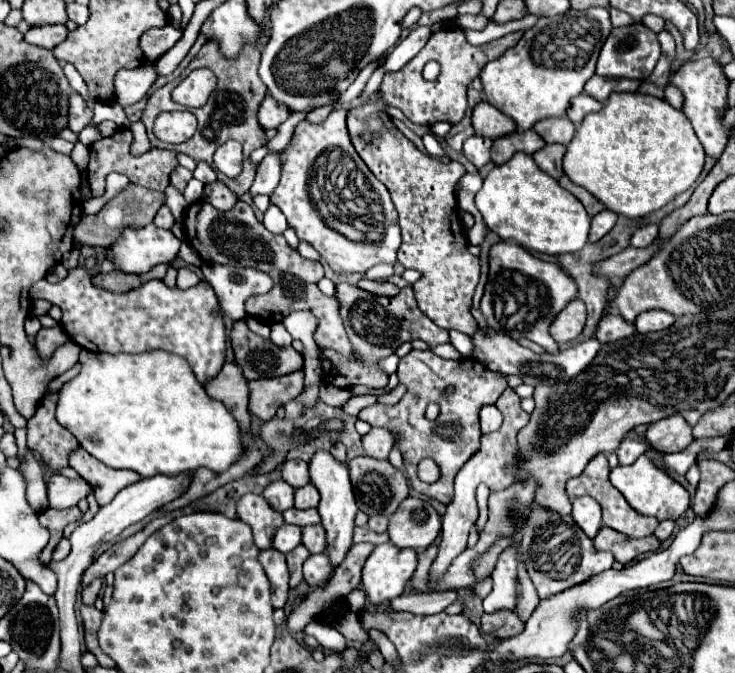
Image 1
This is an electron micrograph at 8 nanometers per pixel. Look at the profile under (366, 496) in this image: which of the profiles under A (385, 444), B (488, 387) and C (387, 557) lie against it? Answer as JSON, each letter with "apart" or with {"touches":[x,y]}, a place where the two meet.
{"A":{"touches":[375,458]},"B":{"touches":[406,477]},"C":"apart"}

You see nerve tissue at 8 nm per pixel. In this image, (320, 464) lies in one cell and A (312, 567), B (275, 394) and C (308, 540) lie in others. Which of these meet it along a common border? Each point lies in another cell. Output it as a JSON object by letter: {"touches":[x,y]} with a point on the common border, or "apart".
{"A":{"touches":[328,560]},"B":"apart","C":{"touches":[325,536]}}

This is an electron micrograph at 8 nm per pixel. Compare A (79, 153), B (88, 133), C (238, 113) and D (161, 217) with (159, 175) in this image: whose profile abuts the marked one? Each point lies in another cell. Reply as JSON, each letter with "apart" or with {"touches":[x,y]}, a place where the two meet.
{"A":{"touches":[88,160]},"B":{"touches":[95,141]},"C":{"touches":[165,149]},"D":"apart"}

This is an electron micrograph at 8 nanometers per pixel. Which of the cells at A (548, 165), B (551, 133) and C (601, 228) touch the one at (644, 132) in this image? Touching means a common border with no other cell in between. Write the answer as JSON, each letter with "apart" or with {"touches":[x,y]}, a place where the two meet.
{"A":{"touches":[562,160]},"B":{"touches":[573,136]},"C":{"touches":[612,210]}}

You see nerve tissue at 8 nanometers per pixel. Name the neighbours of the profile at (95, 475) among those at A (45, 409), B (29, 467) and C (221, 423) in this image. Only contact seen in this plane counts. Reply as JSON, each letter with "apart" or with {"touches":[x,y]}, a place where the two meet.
{"A":{"touches":[70,454]},"B":"apart","C":{"touches":[106,464]}}

